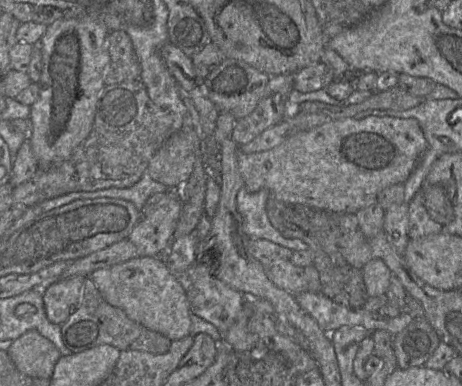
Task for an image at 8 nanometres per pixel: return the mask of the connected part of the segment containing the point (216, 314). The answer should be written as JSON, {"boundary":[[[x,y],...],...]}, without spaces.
{"boundary":[[[196,232],[181,237],[173,238],[168,250],[166,251],[165,263],[172,275],[182,285],[189,303],[190,312],[213,324],[221,334],[221,340],[224,341],[224,335],[235,322],[237,316],[246,303],[246,297],[239,291],[231,288],[211,275],[208,267],[196,260],[196,248],[198,237]]]}

